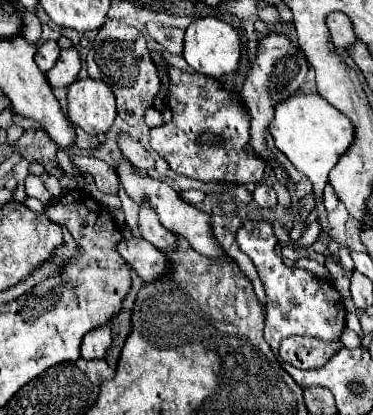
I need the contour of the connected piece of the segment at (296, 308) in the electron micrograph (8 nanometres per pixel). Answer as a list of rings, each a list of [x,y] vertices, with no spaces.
[[[265,220],[245,222],[237,230],[239,248],[253,260],[257,274],[265,286],[265,340],[279,358],[279,344],[283,338],[299,334],[311,336],[325,342],[339,342],[345,330],[345,306],[339,292],[325,280],[301,268],[287,268],[275,254],[275,232]]]

